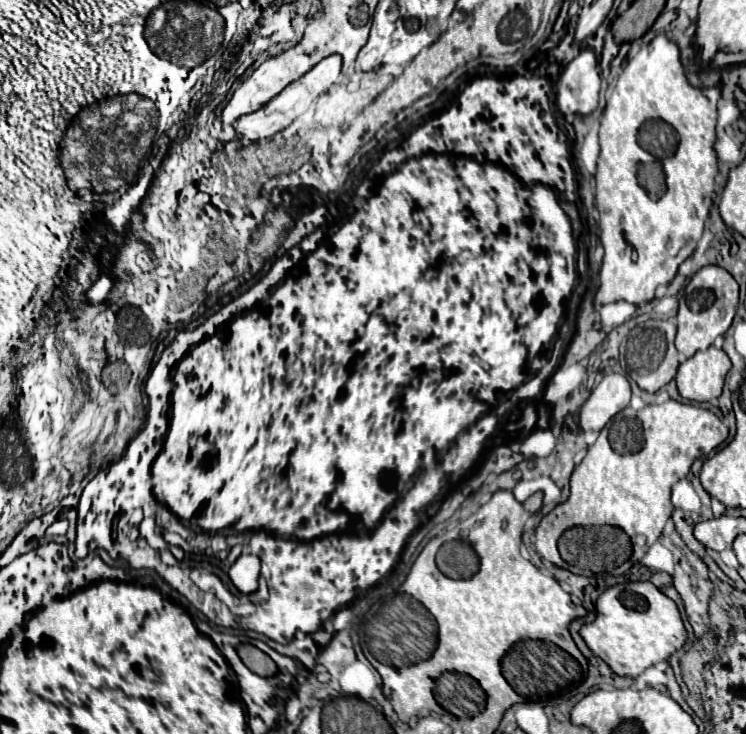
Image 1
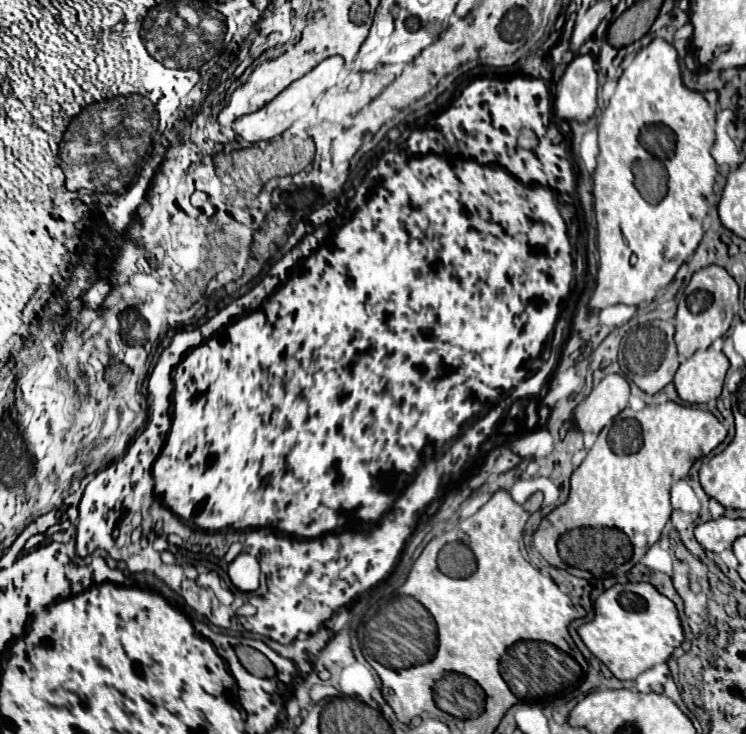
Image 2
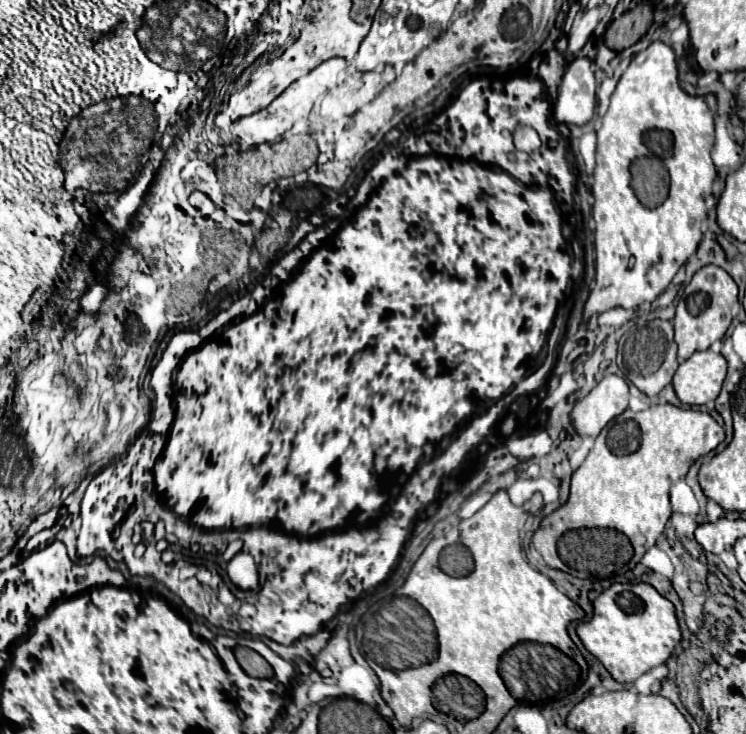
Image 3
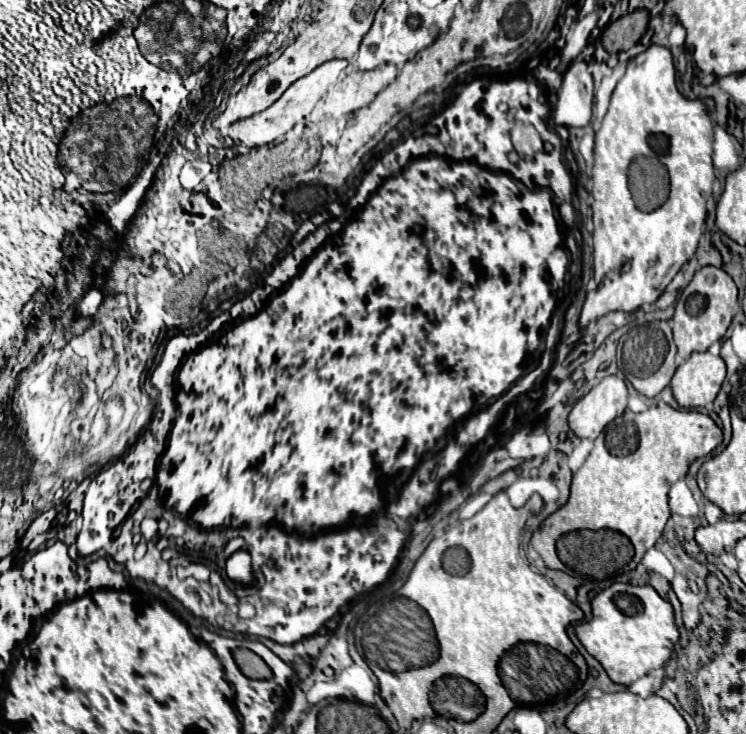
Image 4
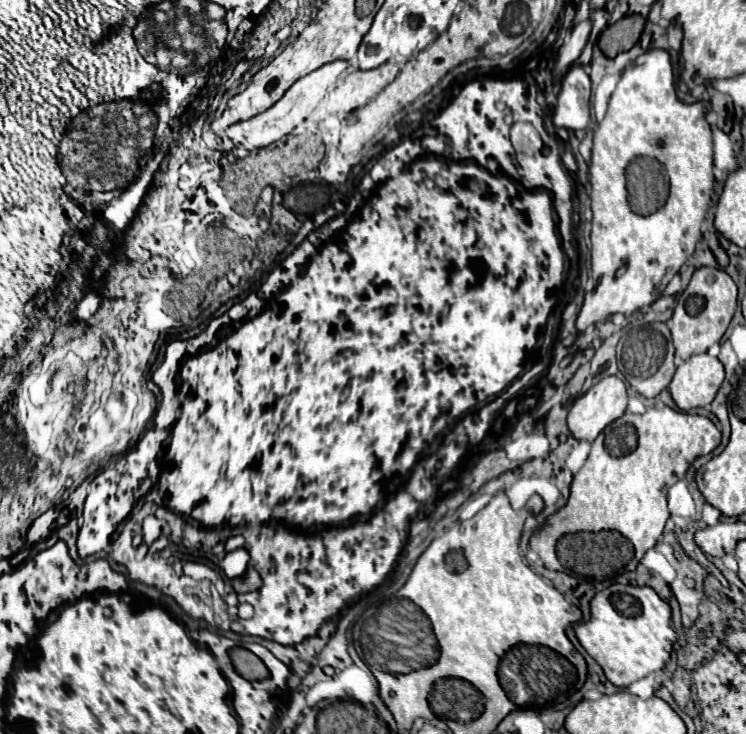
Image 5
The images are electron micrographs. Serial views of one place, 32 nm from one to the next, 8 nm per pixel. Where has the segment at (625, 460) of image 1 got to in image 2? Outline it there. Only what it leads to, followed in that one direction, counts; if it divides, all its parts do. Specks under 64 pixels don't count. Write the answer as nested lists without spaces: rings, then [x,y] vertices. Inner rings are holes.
[[[670,400],[646,406],[640,412],[632,408],[622,410],[600,432],[584,462],[574,470],[568,500],[542,518],[534,532],[534,548],[548,564],[566,568],[556,550],[556,542],[566,530],[580,526],[612,526],[624,530],[634,546],[636,560],[640,560],[660,538],[664,524],[670,520],[670,486],[686,478],[694,460],[710,454],[724,442],[726,434],[726,428],[712,412]]]

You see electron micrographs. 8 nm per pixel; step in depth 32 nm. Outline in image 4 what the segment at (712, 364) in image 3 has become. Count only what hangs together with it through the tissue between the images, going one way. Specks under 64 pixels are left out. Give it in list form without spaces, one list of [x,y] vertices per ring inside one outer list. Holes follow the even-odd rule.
[[[696,352],[678,366],[670,386],[680,406],[698,408],[714,402],[724,376],[726,364],[720,356]]]

